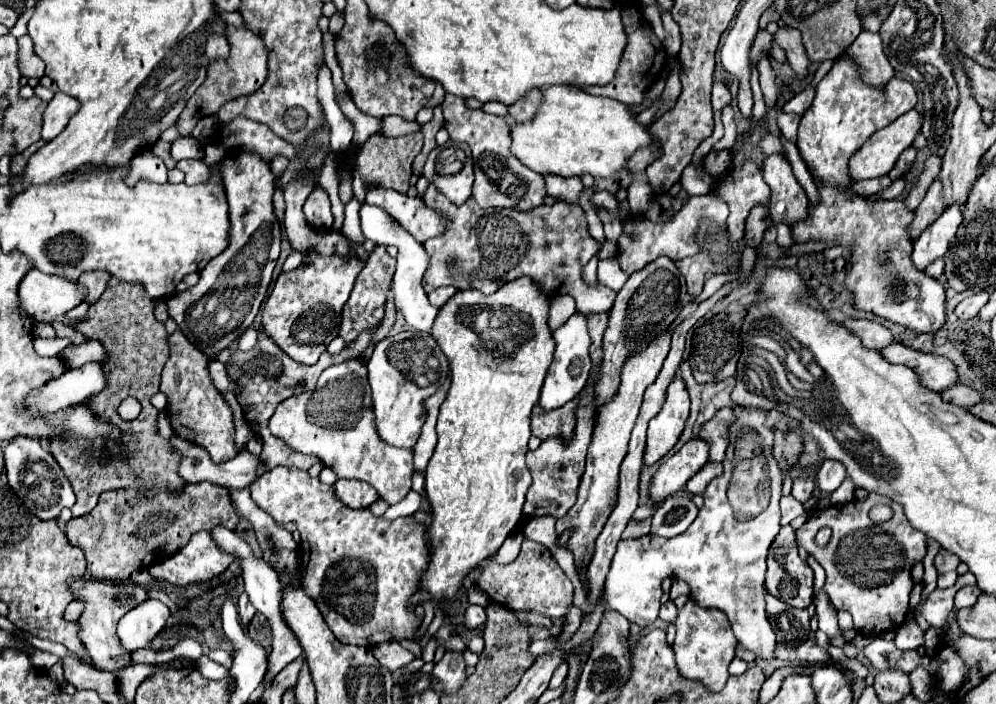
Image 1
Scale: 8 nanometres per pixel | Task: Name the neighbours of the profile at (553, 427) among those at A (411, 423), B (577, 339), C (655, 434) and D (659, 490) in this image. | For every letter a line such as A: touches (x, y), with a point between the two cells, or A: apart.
A: apart
B: touches (558, 406)
C: apart
D: apart

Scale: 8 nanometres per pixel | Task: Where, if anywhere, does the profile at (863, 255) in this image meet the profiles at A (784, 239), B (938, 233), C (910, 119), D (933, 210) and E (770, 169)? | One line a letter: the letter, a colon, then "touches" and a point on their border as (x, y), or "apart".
A: touches (790, 234)
B: touches (912, 260)
C: touches (867, 140)
D: touches (909, 225)
E: touches (802, 218)

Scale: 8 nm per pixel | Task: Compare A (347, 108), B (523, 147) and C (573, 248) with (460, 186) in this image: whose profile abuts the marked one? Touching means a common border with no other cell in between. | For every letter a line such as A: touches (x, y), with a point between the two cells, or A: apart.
A: apart
B: apart
C: touches (447, 197)

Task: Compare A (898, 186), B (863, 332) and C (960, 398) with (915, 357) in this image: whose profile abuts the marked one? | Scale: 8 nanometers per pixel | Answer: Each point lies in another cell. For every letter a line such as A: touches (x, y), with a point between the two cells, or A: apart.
A: apart
B: touches (887, 346)
C: touches (949, 387)

